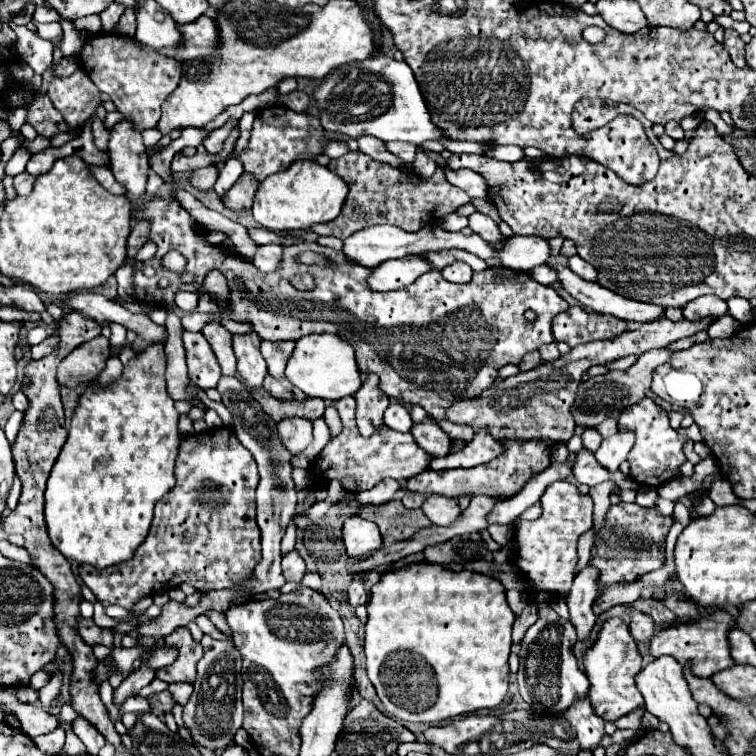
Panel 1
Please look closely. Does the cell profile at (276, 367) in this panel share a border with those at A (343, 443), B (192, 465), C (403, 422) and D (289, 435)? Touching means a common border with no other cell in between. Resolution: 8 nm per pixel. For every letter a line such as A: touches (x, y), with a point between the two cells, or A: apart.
A: apart
B: apart
C: apart
D: apart

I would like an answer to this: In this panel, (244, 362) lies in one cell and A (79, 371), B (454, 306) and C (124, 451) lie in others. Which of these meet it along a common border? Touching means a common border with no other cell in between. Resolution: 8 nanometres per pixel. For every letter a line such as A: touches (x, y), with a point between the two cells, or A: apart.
A: apart
B: touches (257, 334)
C: apart

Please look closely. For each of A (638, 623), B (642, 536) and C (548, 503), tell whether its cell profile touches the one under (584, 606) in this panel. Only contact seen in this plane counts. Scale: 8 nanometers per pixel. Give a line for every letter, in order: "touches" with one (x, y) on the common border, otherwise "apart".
A: apart
B: touches (597, 577)
C: touches (571, 584)

